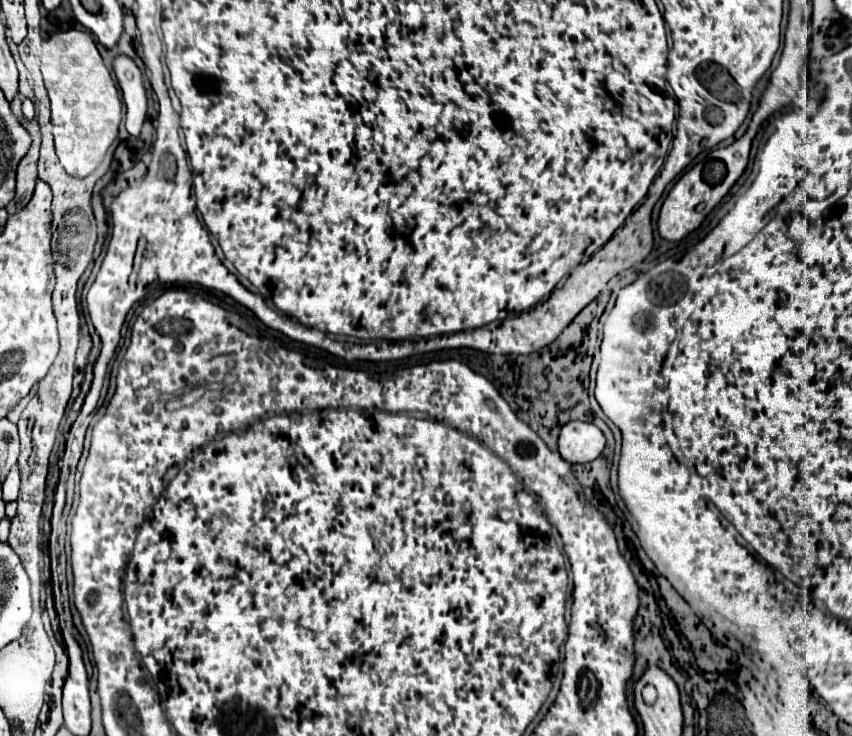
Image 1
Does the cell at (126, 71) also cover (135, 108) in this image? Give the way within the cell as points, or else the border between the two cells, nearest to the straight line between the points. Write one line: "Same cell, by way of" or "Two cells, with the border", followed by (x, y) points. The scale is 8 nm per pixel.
Same cell, by way of (131, 90)

